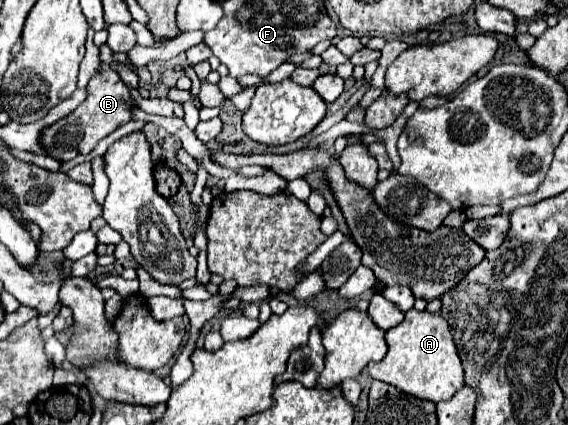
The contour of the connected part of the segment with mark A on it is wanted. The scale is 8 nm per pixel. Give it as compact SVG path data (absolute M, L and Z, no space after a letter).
M415 308L405 314L405 320L385 332L389 352L381 362L371 362L367 366L375 380L383 380L407 394L421 400L441 402L449 400L463 386L463 366L453 344L447 322L439 314L417 312Z

